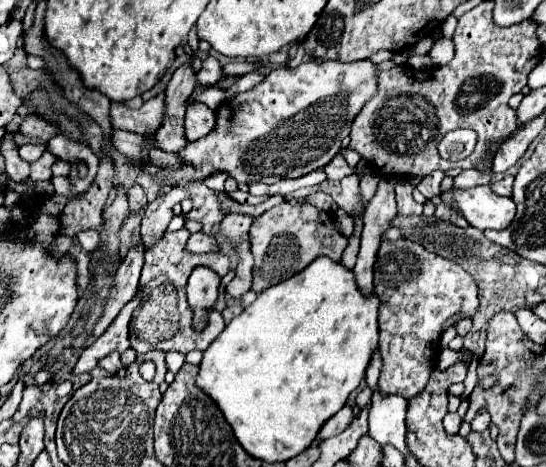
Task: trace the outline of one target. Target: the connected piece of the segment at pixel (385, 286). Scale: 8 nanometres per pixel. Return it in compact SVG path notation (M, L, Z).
M397 239L381 243L373 269L373 285L373 291L381 301L379 349L383 369L377 387L383 397L401 395L411 399L423 391L431 371L437 367L443 321L457 313L469 319L475 315L479 305L477 283L457 263L427 253L419 243Z

